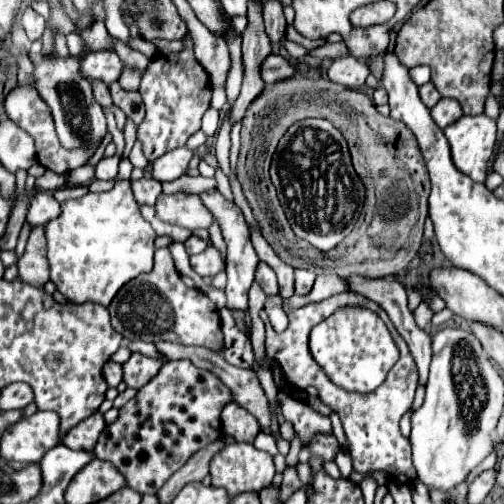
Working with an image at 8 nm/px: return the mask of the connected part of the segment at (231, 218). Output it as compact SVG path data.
M217 189L201 193L201 199L209 207L209 211L217 217L217 221L221 225L221 231L223 231L223 237L225 237L225 243L227 243L227 287L225 287L227 307L247 311L247 291L253 283L253 273L255 273L255 267L259 263L257 253L255 253L255 249L251 245L251 239L249 239L249 227L247 227L243 215L241 215L241 211L237 209L237 205L225 201L223 195Z

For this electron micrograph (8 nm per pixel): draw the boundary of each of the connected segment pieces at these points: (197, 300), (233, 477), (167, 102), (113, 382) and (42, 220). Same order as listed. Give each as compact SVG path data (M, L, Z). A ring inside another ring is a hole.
M157 249L155 251L155 265L151 273L139 275L137 279L131 279L121 287L121 291L115 295L115 299L109 305L111 311L111 325L115 331L119 331L125 339L129 341L149 341L149 343L159 343L159 341L171 341L179 345L199 345L199 347L209 347L211 351L219 351L219 343L223 341L221 333L221 319L215 303L199 289L187 289L173 265L173 257L169 249Z
M251 443L225 445L211 459L211 485L227 489L229 497L245 491L261 491L273 481L273 475L273 457Z
M189 35L181 39L185 49L181 53L157 55L151 59L147 71L141 77L139 93L147 107L143 123L137 127L137 137L143 143L143 153L149 161L163 157L165 153L183 147L189 135L201 127L201 117L209 109L211 101L211 83L207 71L199 65L193 55L193 43Z
M107 361L105 367L103 367L103 379L107 381L109 387L117 387L123 379L123 371L121 371L121 365L119 363L113 363L113 361Z
M35 191L29 199L27 207L27 221L31 225L45 225L47 221L55 219L61 213L59 201L53 197L51 191Z

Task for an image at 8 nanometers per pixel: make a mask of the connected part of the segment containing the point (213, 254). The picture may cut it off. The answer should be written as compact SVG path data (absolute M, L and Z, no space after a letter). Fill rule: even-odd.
M209 245L203 253L199 255L191 255L191 267L195 269L195 273L199 273L201 277L215 277L221 269L223 269L223 259L221 259L221 253Z

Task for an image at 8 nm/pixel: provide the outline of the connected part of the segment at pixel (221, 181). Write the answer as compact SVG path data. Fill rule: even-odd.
M217 167L215 179L217 179L217 189L221 189L221 191L223 191L225 199L233 201L233 193L231 193L231 185L229 185L229 179L227 179L227 175L223 173L223 169L221 169L221 167Z

